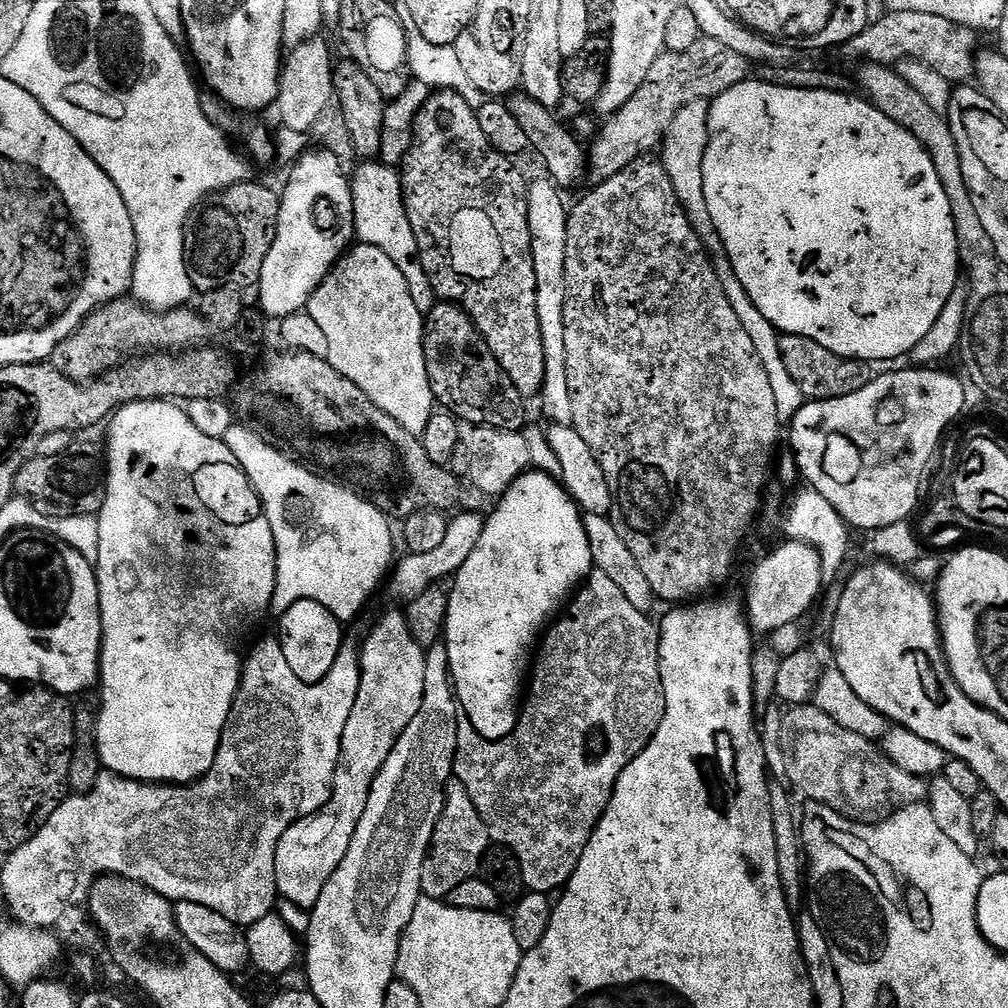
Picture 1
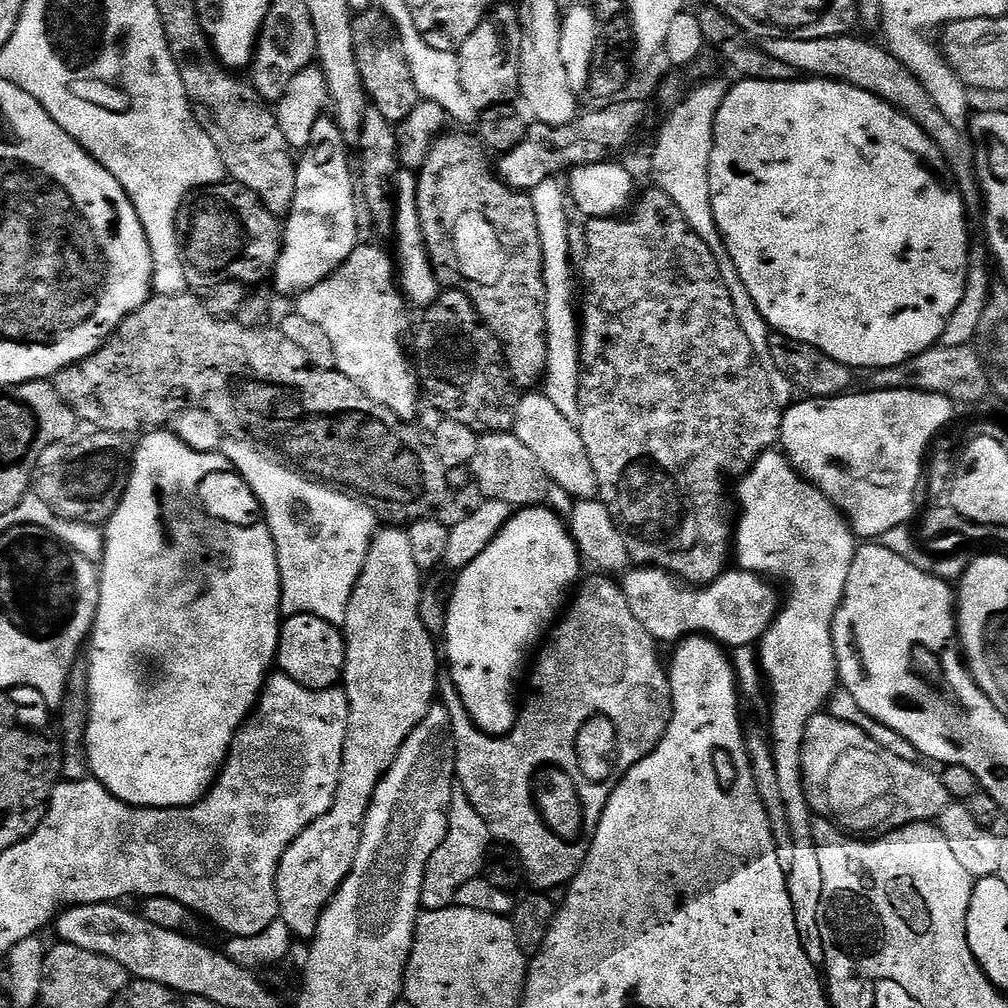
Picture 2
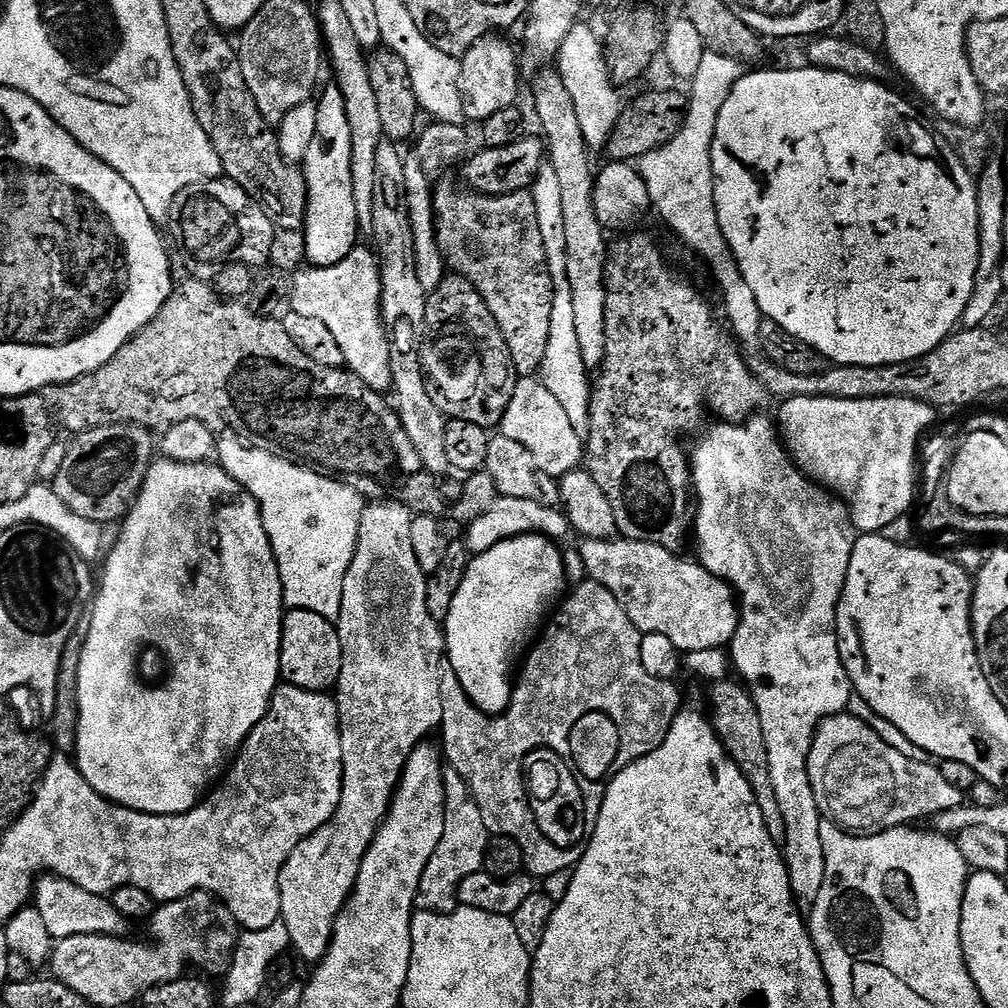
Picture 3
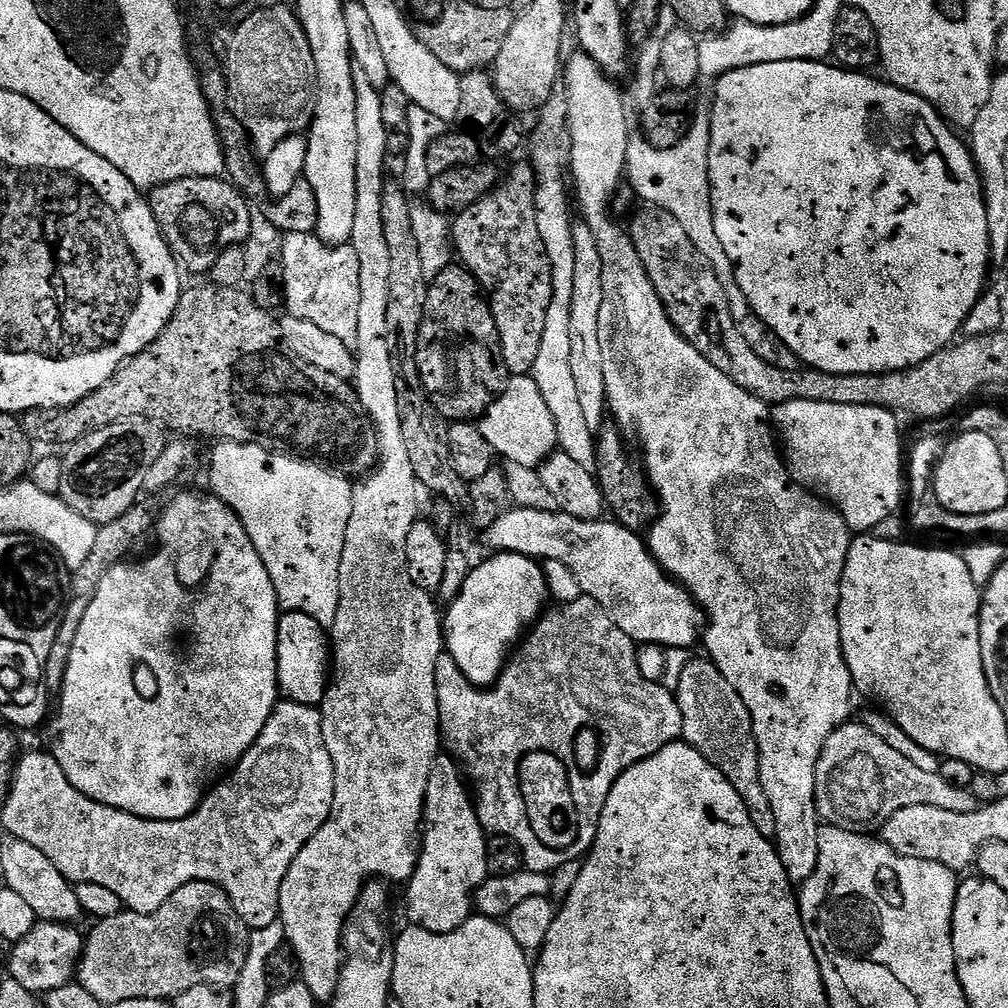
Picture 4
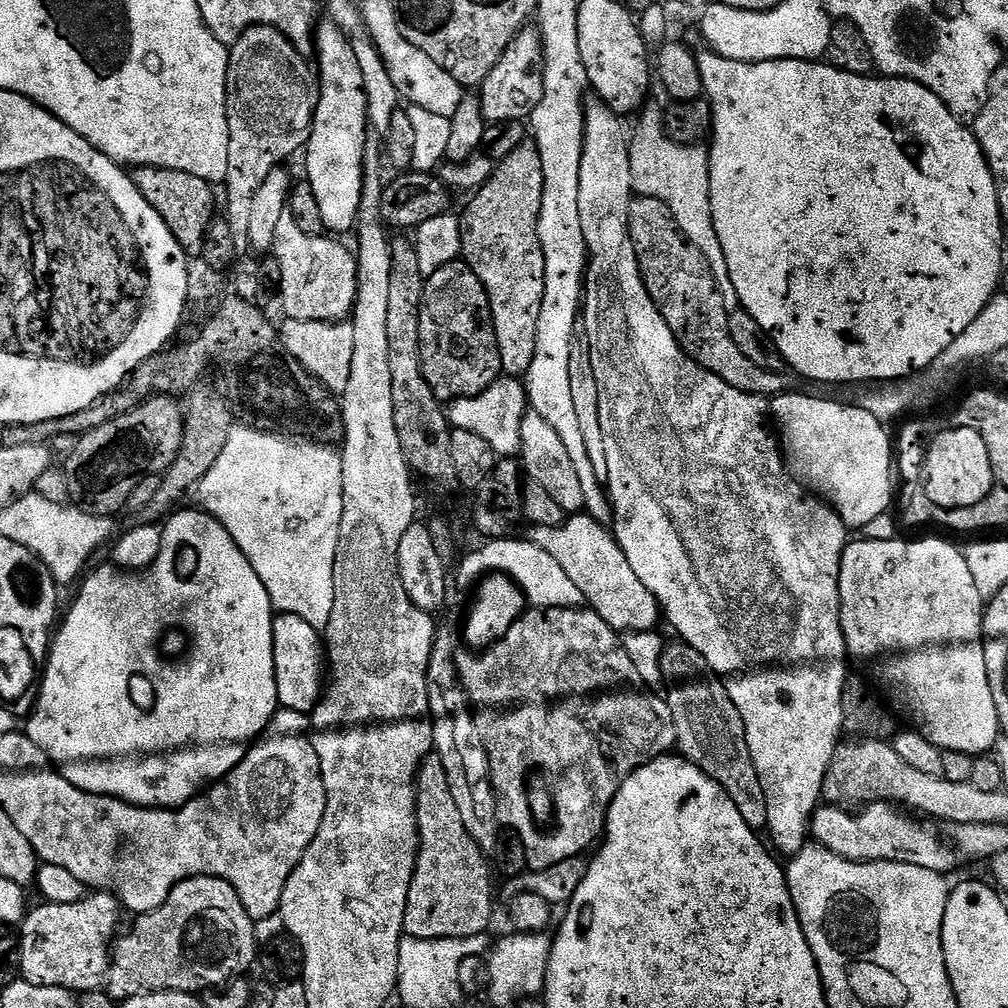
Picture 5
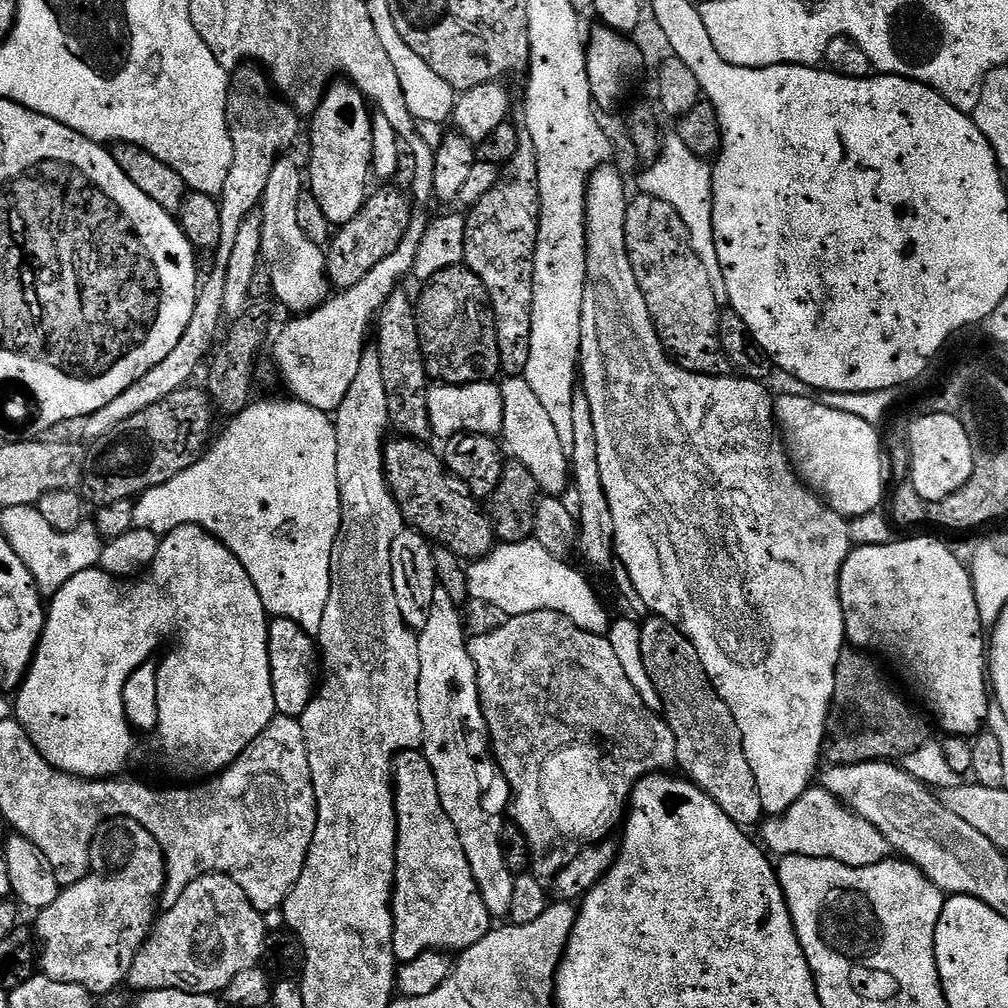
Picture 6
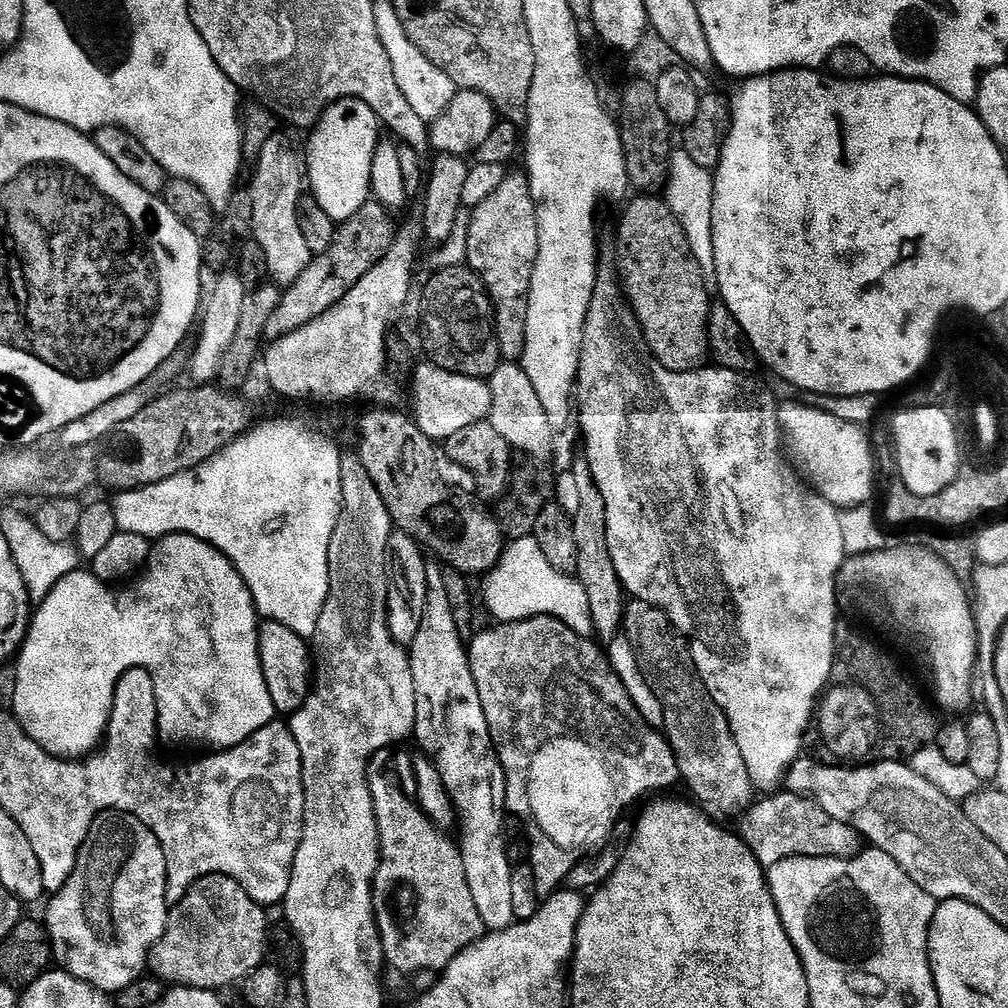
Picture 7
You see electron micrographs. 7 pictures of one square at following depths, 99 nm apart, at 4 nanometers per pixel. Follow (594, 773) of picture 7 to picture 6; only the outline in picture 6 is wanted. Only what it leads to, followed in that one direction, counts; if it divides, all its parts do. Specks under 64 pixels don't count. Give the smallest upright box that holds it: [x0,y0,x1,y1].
[468,610,676,780]

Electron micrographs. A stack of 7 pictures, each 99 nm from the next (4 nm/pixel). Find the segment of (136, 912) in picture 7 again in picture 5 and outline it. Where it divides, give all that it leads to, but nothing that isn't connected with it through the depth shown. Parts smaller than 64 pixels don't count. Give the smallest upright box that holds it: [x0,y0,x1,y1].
[18,891,122,994]

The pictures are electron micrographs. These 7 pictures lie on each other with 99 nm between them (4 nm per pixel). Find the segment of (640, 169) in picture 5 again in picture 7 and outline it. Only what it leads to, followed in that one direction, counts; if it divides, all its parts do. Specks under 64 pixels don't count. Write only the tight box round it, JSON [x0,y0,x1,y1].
[664,150,716,282]

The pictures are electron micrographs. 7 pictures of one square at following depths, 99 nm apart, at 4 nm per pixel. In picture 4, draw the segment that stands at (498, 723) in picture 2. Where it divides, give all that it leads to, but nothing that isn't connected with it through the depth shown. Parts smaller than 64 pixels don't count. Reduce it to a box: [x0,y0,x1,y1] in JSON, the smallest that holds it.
[446,552,549,686]

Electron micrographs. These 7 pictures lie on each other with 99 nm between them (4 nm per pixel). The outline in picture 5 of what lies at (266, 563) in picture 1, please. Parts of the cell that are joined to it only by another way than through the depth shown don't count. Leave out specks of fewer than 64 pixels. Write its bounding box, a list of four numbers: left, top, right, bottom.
[26,510,278,810]

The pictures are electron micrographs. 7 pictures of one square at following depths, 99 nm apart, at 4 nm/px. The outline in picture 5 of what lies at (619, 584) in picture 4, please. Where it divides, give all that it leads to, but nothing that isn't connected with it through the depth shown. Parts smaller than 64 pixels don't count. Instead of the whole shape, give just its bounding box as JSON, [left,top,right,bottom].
[526,514,661,634]

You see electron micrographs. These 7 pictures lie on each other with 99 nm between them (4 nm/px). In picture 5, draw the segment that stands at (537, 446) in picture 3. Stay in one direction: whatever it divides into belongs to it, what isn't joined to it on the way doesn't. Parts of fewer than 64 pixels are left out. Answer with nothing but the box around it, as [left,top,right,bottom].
[447,375,529,458]

